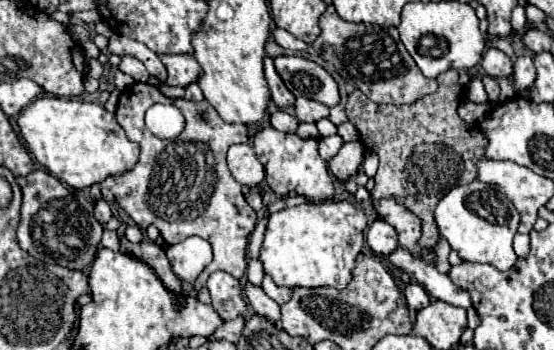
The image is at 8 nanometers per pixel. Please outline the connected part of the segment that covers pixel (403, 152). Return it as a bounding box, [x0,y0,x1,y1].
[346,69,486,249]

